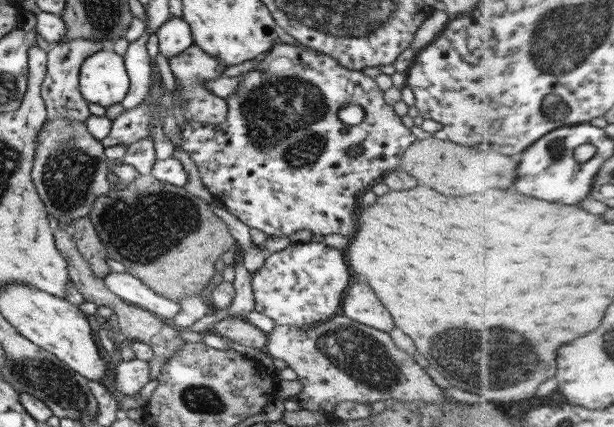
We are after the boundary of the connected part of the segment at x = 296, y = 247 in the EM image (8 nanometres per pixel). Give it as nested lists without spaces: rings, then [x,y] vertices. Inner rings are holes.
[[[312,241],[291,244],[282,251],[270,253],[265,263],[252,273],[254,310],[273,319],[276,326],[313,326],[340,313],[344,294],[353,279],[345,250]]]

